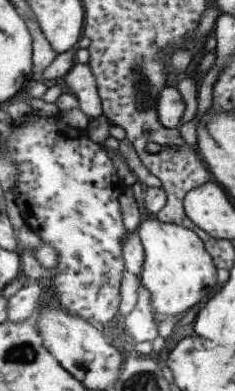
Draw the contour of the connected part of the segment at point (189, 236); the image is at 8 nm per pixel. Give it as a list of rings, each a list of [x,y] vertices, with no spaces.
[[[156,216],[142,217],[134,232],[143,248],[143,265],[139,272],[142,287],[148,290],[151,307],[159,318],[174,315],[177,318],[191,306],[198,304],[208,292],[216,292],[216,267],[206,252],[203,242],[190,229],[180,225],[160,222]]]

